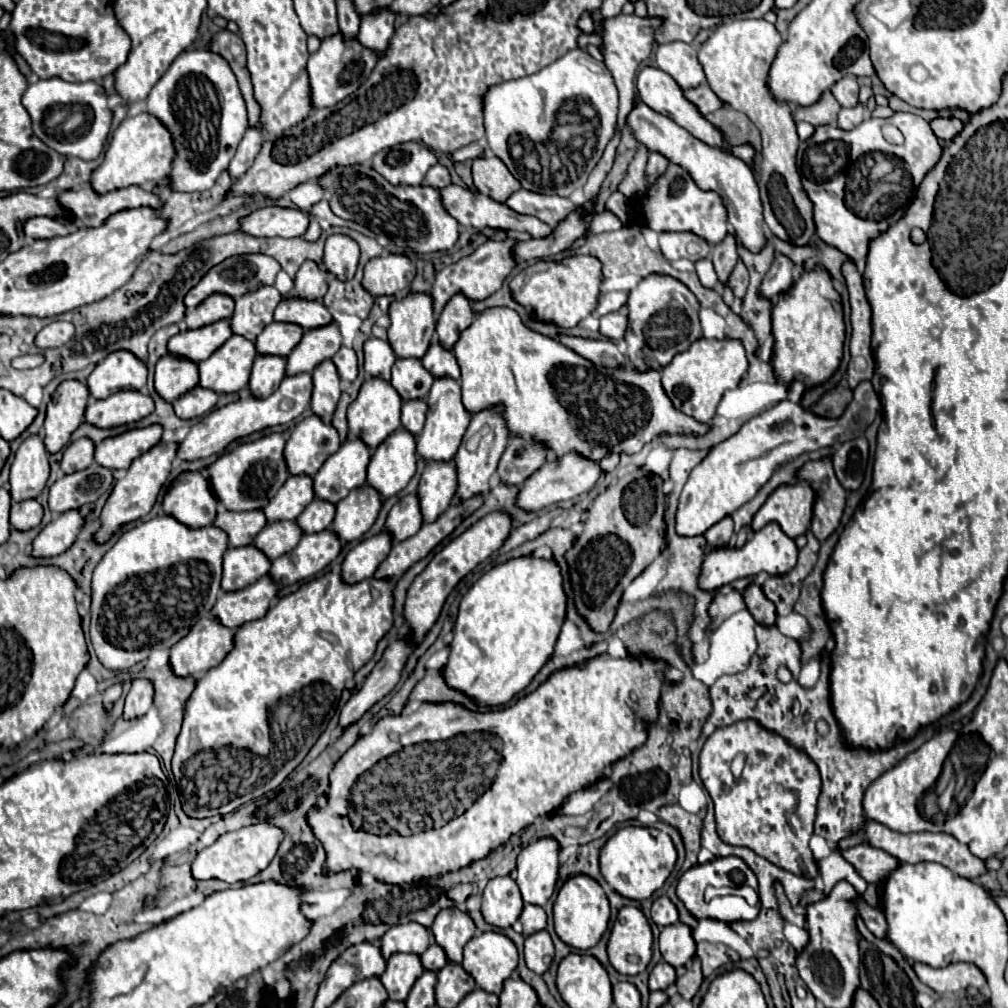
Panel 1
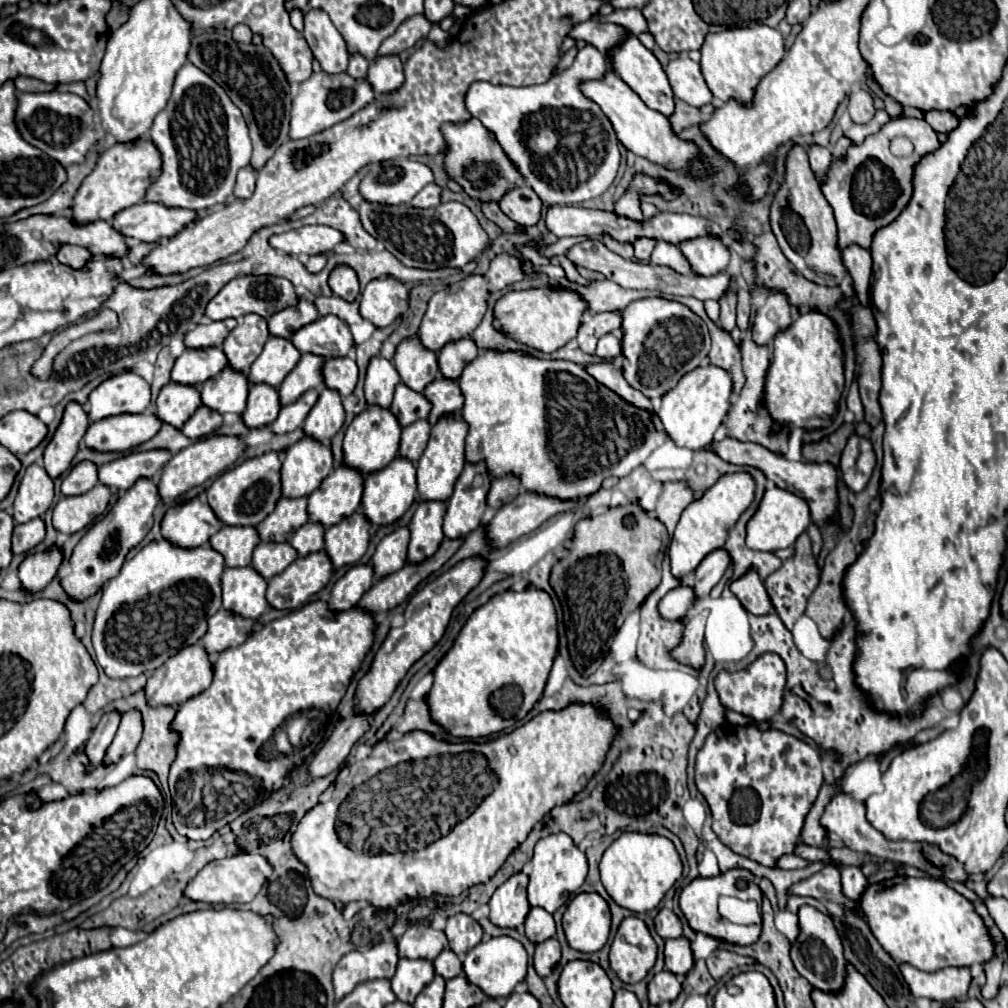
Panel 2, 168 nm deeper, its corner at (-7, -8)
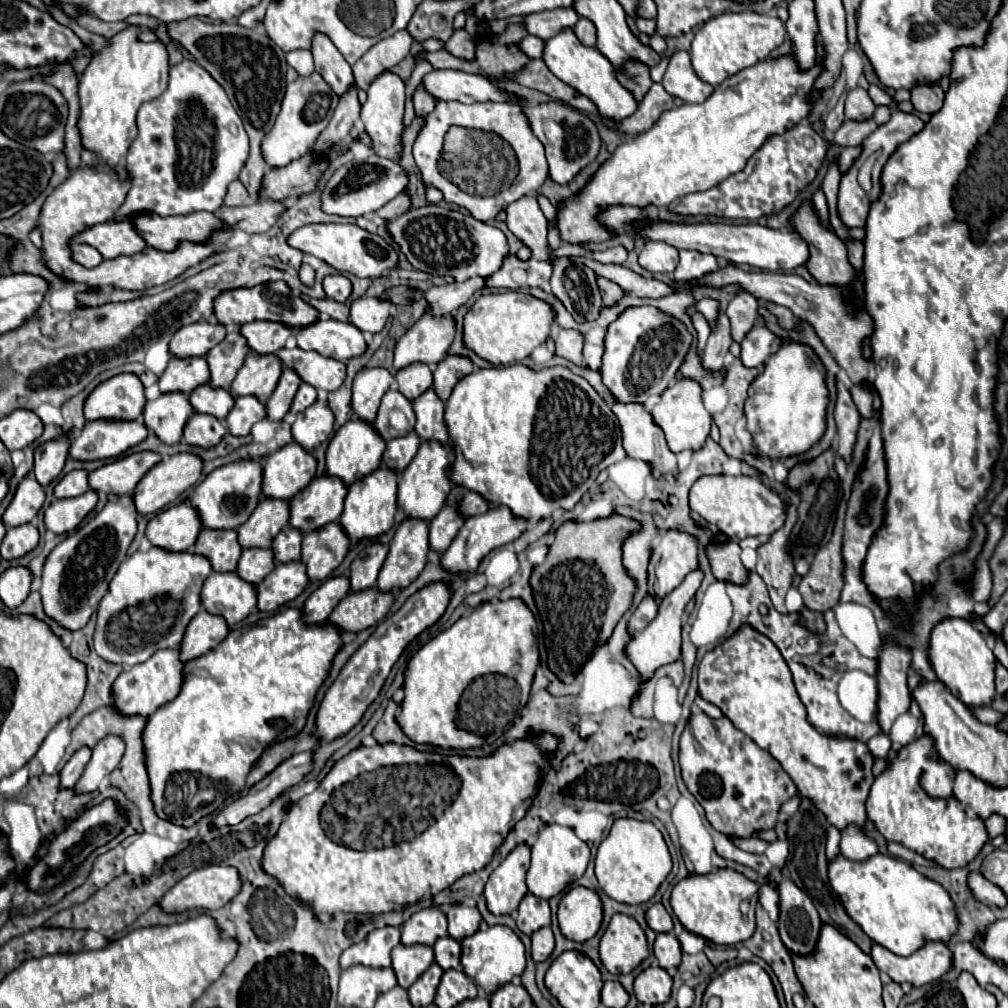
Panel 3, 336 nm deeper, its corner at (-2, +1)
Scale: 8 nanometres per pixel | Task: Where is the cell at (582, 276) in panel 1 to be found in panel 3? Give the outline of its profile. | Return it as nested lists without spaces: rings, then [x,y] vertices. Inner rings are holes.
[[[505,291],[481,295],[463,321],[463,341],[479,357],[487,359],[493,365],[507,365],[521,361],[531,355],[535,347],[547,341],[551,325],[555,319],[555,309],[551,303],[545,303],[529,293]]]

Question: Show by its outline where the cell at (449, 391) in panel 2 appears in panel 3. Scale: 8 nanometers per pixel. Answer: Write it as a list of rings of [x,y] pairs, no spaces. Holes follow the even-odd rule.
[[[427,389],[427,393],[421,393],[415,401],[413,401],[415,413],[417,413],[417,425],[415,431],[423,441],[435,439],[441,443],[447,443],[447,423],[443,421],[443,409],[445,403],[439,399],[439,395],[435,393],[435,389]]]

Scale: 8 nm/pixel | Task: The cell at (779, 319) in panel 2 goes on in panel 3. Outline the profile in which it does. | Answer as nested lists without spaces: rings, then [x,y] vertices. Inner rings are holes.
[[[759,317],[751,327],[751,333],[747,333],[747,337],[741,341],[743,365],[761,367],[767,361],[767,357],[771,357],[777,351],[779,343],[781,339],[775,333],[771,333],[763,317]]]

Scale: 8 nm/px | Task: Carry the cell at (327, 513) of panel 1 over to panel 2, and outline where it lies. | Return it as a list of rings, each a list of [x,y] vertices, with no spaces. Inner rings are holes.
[[[306,522],[290,540],[292,548],[298,552],[298,556],[308,556],[314,552],[320,552],[324,548],[324,528],[320,524]]]

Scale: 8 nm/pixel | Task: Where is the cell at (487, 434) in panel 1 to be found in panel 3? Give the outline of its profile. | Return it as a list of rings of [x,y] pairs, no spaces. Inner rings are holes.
[[[453,485],[447,497],[447,505],[443,505],[443,509],[437,513],[435,521],[429,521],[429,545],[437,553],[445,551],[463,527],[465,517],[459,517],[459,509],[455,509],[455,505],[459,505],[457,497],[461,491],[461,485]]]

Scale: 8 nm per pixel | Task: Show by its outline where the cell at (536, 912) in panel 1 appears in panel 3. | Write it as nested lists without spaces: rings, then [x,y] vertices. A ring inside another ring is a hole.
[[[527,893],[517,909],[517,927],[525,933],[531,935],[541,927],[551,925],[551,911],[549,903],[541,897],[535,897],[533,893]]]

